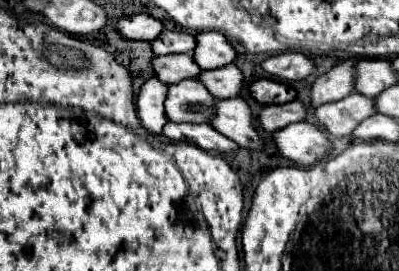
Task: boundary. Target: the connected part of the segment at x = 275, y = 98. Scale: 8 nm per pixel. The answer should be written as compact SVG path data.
M259 79L251 83L251 95L265 105L281 105L297 97L297 91L285 83L271 81L271 79Z

